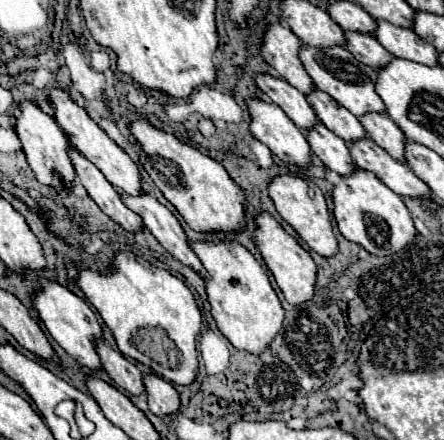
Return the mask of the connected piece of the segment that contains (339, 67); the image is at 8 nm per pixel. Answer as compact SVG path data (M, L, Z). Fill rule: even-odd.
M303 46L301 48L301 62L305 64L307 74L313 78L315 86L323 92L327 92L331 98L335 98L341 106L345 106L351 114L357 118L369 114L369 112L385 112L385 104L375 92L375 82L377 82L377 70L367 68L365 64L357 62L355 56L341 46L333 48L313 48L313 46ZM369 72L369 74L367 74Z

